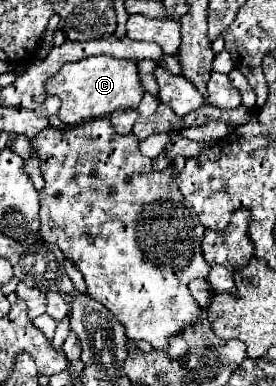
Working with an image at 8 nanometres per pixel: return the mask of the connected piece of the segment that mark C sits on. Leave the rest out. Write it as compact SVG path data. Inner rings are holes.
M98 55L98 57L86 57L76 63L66 63L56 75L52 75L46 81L46 93L60 97L62 107L58 111L58 117L62 119L64 125L74 127L92 121L94 117L134 111L144 95L144 89L140 83L136 61Z

